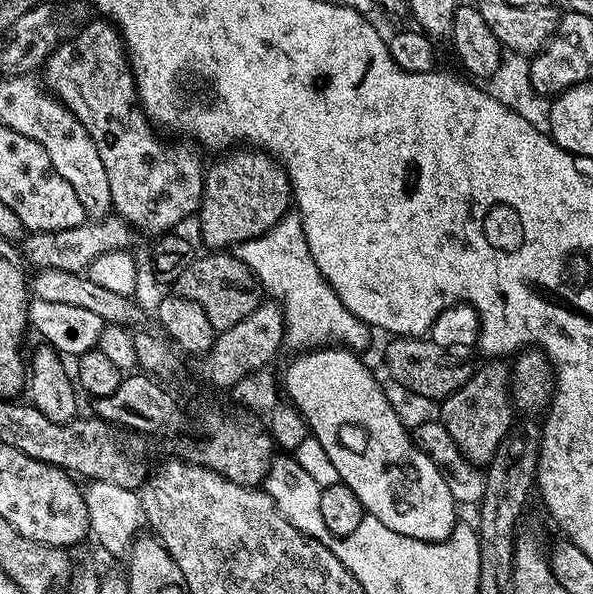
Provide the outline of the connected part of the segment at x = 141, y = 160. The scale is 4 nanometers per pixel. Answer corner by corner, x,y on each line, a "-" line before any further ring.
90,20
76,36
59,44
43,67
43,85
77,117
79,124
83,124
83,128
87,128
94,138
95,148
99,148
99,160
103,160
103,168
107,168
107,180
111,183
113,210
134,231
141,233
142,230
145,234
160,236
180,227
177,225
184,218
192,219
201,209
206,171
206,167
201,166
202,151
185,140
174,141
177,143
165,150
161,143
162,135
141,109
133,69
129,67
129,55
125,53
125,42
121,39
121,31
112,22

